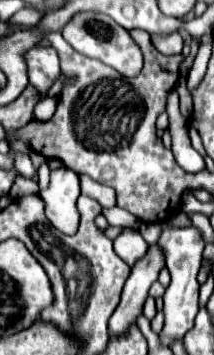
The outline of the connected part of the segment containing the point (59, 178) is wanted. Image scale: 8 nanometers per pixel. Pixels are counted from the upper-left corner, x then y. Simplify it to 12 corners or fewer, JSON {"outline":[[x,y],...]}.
{"outline":[[51,170],[39,190],[49,222],[63,234],[79,228],[79,176]]}

